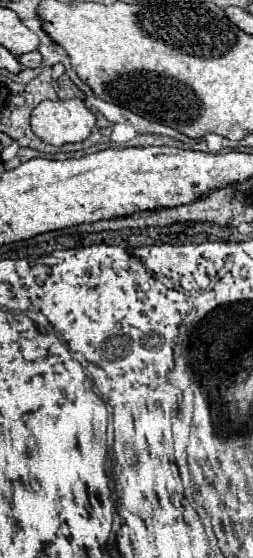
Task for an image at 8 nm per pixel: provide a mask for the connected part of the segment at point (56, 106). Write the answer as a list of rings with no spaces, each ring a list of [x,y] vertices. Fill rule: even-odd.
[[[82,99],[42,101],[30,115],[34,135],[54,147],[88,139],[94,123],[96,117],[86,109]]]

